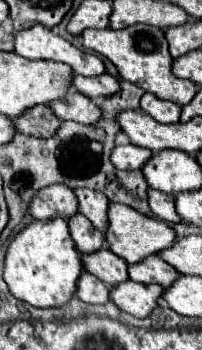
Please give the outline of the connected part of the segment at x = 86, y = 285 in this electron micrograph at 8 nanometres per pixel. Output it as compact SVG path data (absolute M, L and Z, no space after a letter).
M84 273L80 275L76 297L84 303L106 303L110 301L110 287L104 285L104 281L100 281L98 277Z

